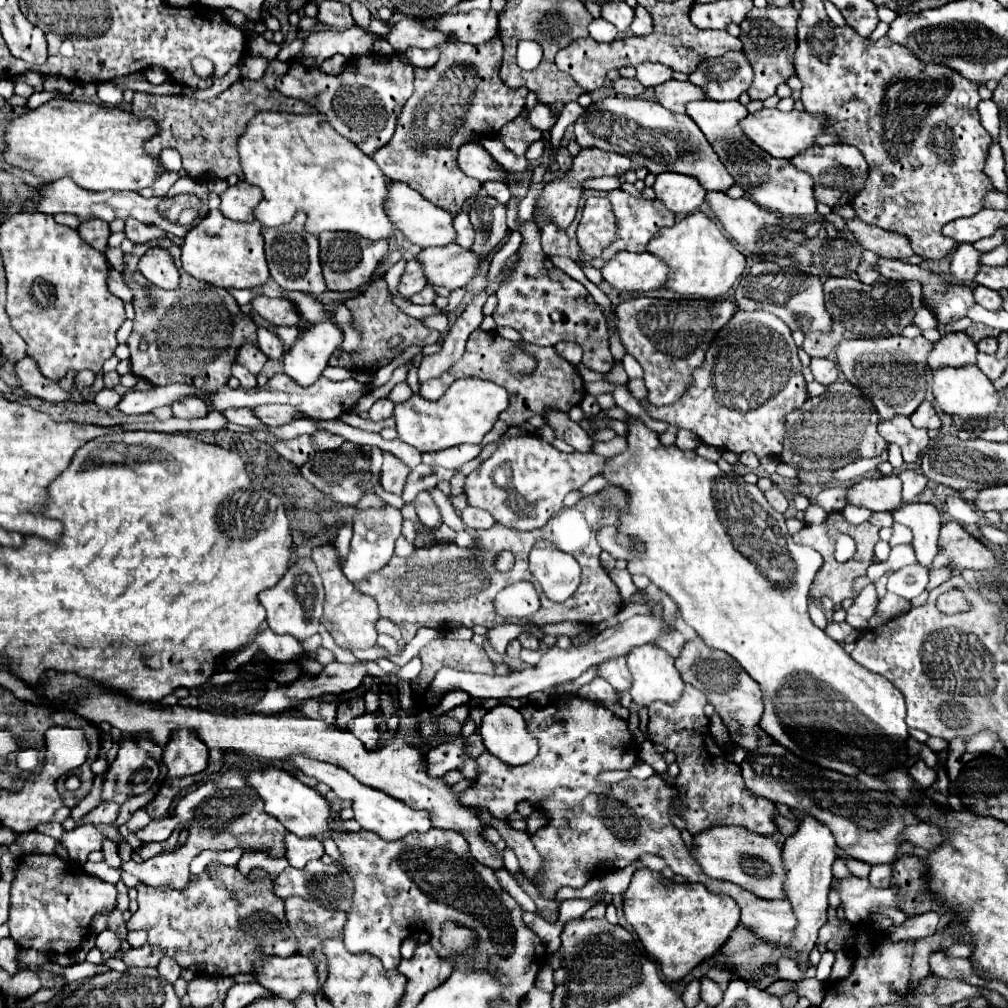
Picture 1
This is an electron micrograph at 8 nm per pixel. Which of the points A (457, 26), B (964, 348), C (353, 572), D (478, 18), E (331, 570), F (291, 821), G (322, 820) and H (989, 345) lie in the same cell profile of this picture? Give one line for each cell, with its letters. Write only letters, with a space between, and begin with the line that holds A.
A D
B
C
E
F G
H

